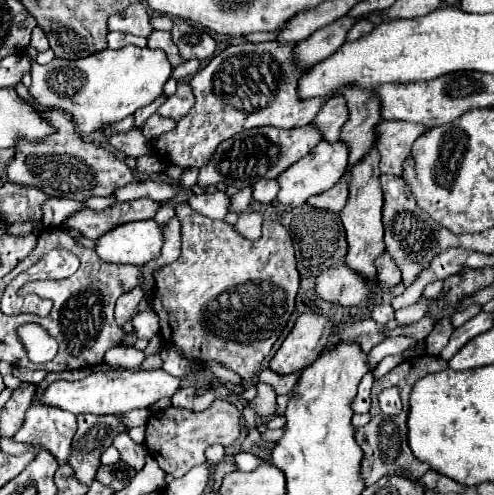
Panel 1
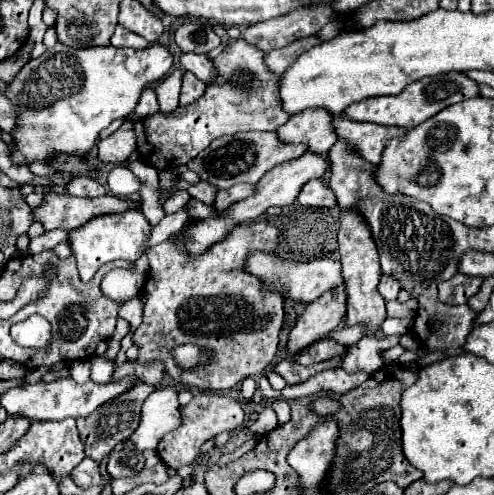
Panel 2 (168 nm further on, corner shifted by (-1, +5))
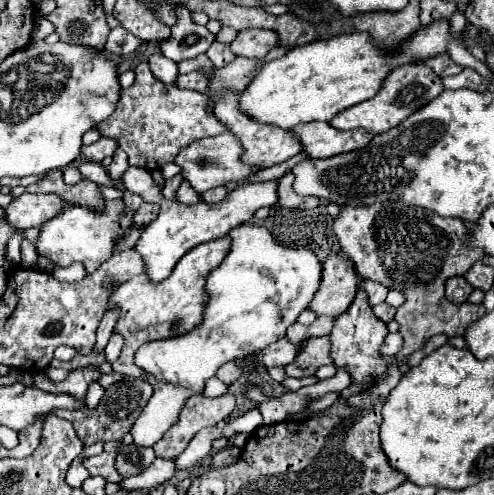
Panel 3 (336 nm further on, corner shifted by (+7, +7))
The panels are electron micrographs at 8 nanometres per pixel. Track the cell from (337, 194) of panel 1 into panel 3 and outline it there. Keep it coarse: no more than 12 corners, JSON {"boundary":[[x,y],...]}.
{"boundary":[[292,172],[278,180],[280,208],[308,210],[320,200],[314,196],[298,196],[292,190]]}

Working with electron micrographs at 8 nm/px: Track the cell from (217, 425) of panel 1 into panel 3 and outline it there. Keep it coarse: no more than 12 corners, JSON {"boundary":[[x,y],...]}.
{"boundary":[[232,394],[188,398],[178,422],[152,446],[180,456],[198,430],[234,412]]}

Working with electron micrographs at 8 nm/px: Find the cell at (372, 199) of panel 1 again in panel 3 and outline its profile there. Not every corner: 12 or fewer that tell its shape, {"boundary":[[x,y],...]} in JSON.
{"boundary":[[362,290],[330,334],[334,366],[352,384],[372,386],[388,372],[388,330]]}

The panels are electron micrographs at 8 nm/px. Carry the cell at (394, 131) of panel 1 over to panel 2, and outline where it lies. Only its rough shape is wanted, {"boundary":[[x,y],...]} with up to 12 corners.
{"boundary":[[334,118],[346,138],[368,162],[380,162],[390,138],[406,130]]}

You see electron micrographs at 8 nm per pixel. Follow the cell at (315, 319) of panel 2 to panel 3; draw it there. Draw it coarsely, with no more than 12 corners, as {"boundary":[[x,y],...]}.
{"boundary":[[342,252],[322,264],[310,310],[344,314],[358,292],[358,274]]}

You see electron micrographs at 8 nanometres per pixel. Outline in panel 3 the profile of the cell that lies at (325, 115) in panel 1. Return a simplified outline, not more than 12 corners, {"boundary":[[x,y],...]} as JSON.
{"boundary":[[238,92],[216,96],[214,116],[236,134],[244,164],[268,168],[302,152],[292,132],[238,110]]}

